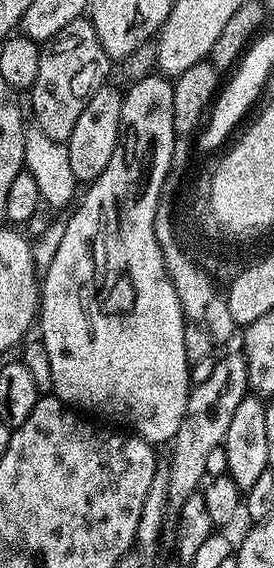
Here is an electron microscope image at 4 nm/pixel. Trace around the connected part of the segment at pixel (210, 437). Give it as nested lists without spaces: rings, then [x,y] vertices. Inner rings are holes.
[[[240,351],[229,352],[221,357],[218,355],[214,359],[209,377],[190,387],[187,410],[183,410],[183,422],[179,422],[179,430],[168,449],[170,452],[167,453],[169,462],[167,494],[170,509],[180,508],[183,502],[187,502],[187,498],[191,498],[193,492],[202,487],[206,479],[209,452],[224,445],[227,426],[235,415],[239,402],[243,402],[248,392],[247,362]]]

